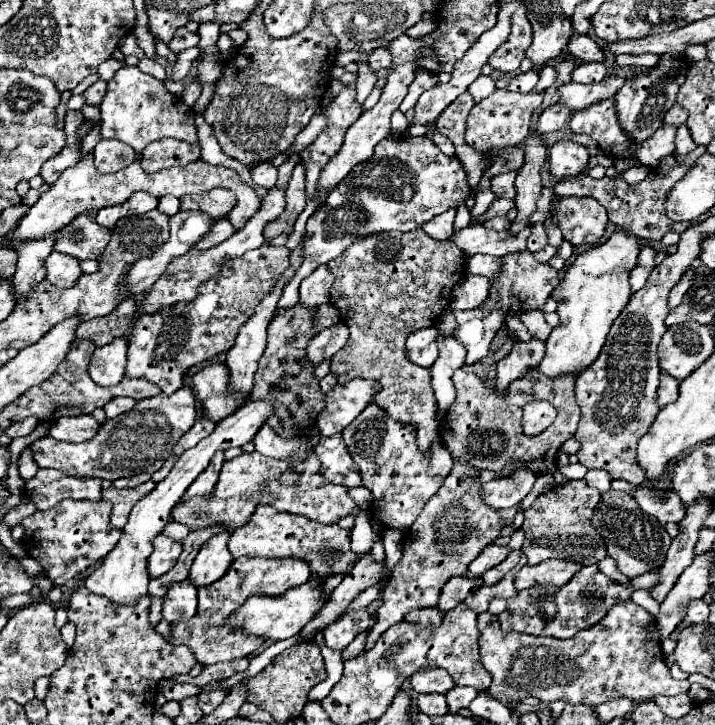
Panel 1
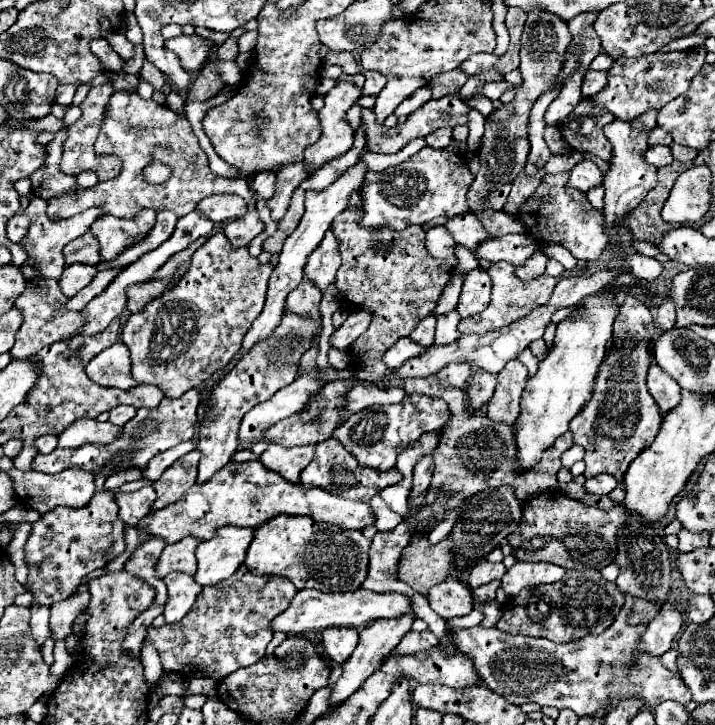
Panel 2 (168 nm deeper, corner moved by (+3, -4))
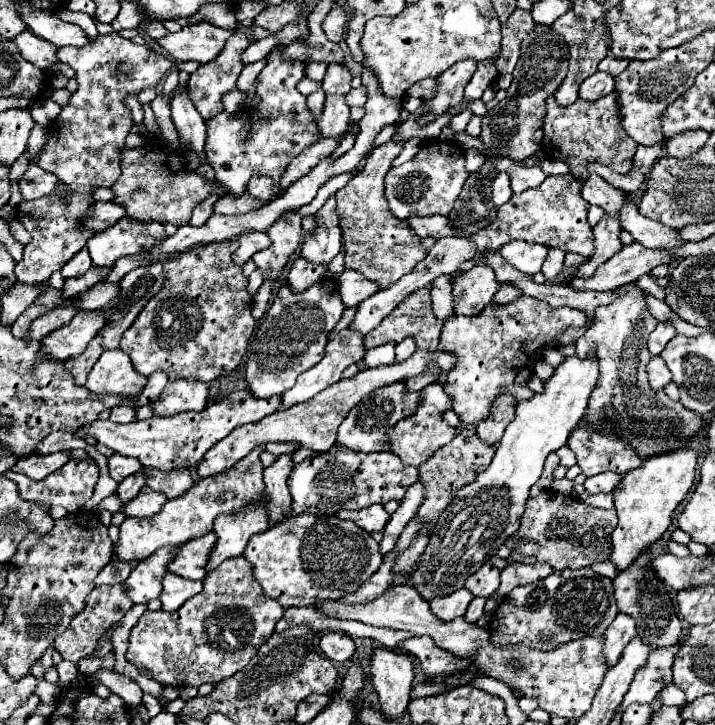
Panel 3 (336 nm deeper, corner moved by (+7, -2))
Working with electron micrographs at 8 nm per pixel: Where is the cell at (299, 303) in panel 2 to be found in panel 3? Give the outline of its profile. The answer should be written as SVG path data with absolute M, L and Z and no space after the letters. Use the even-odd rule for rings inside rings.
M304 257L294 259L292 269L288 273L288 283L292 285L292 289L296 293L308 289L310 285L314 285L316 281L320 281L320 277L324 277L328 273L326 265L314 265L310 261L306 261Z

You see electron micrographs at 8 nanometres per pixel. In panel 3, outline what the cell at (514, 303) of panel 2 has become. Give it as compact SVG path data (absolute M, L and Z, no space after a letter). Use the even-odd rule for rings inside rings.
M518 297L514 303L502 307L488 305L488 309L480 313L480 317L450 317L442 327L438 349L456 355L454 369L448 373L444 387L452 397L452 411L464 425L478 425L490 415L494 399L502 393L512 395L516 403L532 399L534 391L528 387L528 381L534 375L534 365L544 359L544 351L554 347L554 343L560 339L560 333L564 333L570 326L582 327L586 321L588 317L582 311L568 306L552 309L550 305L544 305L534 297Z

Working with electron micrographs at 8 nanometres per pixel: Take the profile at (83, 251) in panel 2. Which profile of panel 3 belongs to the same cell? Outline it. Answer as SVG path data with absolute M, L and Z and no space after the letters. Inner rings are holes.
M82 249L80 253L76 253L76 257L72 257L72 261L68 261L68 265L64 265L64 269L60 269L60 273L64 279L72 279L72 277L84 275L90 267L92 267L92 261L88 257L88 249Z

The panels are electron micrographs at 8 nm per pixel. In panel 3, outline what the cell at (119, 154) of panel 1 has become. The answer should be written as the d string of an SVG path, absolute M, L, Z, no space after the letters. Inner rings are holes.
M118 33L98 35L92 41L92 45L86 45L86 49L72 49L72 47L58 49L58 59L68 63L76 71L78 91L72 93L70 101L62 107L62 113L58 115L58 119L48 125L48 141L38 157L38 165L44 171L56 175L60 187L49 196L23 201L17 207L17 219L32 235L32 241L28 243L28 247L24 247L22 261L16 263L16 279L20 283L48 281L48 277L54 271L60 271L80 249L86 247L86 241L96 235L96 229L82 227L82 219L88 217L90 213L88 209L94 203L92 191L96 187L112 187L120 177L120 153L124 151L124 139L134 125L132 113L126 107L124 99L128 95L138 95L148 87L156 87L164 77L164 73L168 73L174 65L172 59L156 53L148 45L136 45L128 39L122 39Z

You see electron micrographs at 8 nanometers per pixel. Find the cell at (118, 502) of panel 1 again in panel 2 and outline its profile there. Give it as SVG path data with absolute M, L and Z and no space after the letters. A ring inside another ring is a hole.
M144 487L134 493L116 491L118 519L126 525L136 527L136 523L150 513L150 505L154 503L154 499L156 499L156 493L152 487Z

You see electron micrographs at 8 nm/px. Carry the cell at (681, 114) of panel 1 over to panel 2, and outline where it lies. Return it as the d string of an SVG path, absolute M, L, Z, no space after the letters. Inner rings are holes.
M656 127L652 131L652 135L648 137L648 145L670 145L672 143L672 137L668 131L664 131L662 127Z

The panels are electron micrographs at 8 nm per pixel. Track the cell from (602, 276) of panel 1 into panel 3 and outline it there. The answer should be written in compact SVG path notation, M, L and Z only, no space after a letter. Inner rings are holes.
M576 355L568 357L544 383L546 391L542 395L534 395L532 401L522 401L516 407L516 417L496 445L492 463L478 473L472 483L458 489L448 507L440 513L430 543L412 573L414 589L422 599L432 601L434 597L444 597L462 589L464 581L490 561L504 541L518 531L532 483L540 479L546 457L564 447L572 429L576 429L586 411L590 393L596 387L596 379L596 357L584 361Z

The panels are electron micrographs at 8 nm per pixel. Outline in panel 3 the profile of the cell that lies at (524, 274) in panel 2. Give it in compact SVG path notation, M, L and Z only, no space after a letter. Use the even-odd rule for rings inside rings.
M502 284L500 289L494 295L492 300L493 305L505 305L522 295L519 289L516 289L513 285Z

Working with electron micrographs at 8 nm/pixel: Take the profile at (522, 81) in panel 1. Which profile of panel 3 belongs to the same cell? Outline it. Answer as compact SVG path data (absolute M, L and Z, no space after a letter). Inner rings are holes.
M478 61L476 63L476 73L472 75L470 83L464 89L464 99L474 101L480 99L482 93L498 79L498 69L494 61Z

